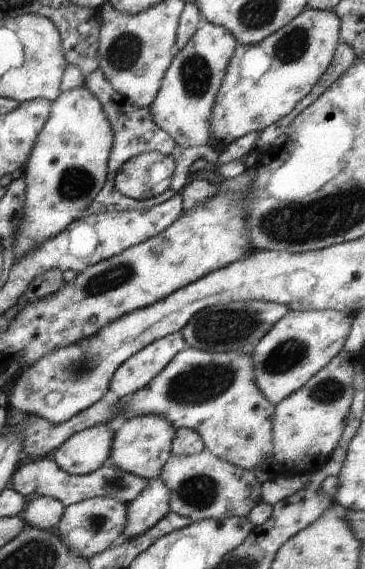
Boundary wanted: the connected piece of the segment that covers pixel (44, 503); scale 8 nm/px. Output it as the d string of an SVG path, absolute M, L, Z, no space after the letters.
M38 496L27 503L20 517L26 525L31 525L38 530L54 531L64 514L64 509L58 499Z

